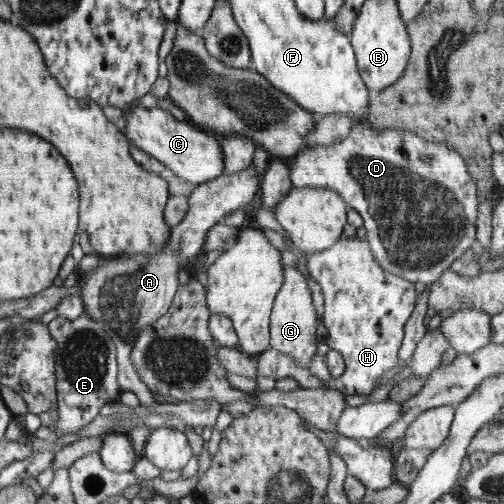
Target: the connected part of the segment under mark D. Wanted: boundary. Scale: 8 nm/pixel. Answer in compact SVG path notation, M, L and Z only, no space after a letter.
M366 120L364 122L356 122L349 132L349 136L342 141L332 145L317 145L307 150L300 151L294 158L289 158L288 162L291 184L294 188L320 187L321 189L335 191L344 199L348 207L355 209L363 218L363 225L367 230L367 243L369 244L369 248L371 249L376 263L382 266L386 271L396 276L401 276L410 282L420 282L420 284L426 285L436 282L436 280L440 278L440 275L448 270L454 261L463 258L464 253L472 246L475 240L479 205L477 182L474 181L474 178L470 175L461 155L445 143L427 142L421 137L416 136L416 134L404 130L394 131L393 129L386 129L380 132L380 134L377 134L371 130L370 124Z

